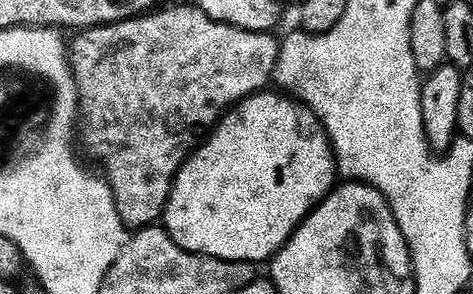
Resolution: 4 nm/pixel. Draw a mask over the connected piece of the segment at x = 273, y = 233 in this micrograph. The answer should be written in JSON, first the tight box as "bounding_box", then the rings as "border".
{"bounding_box":[162,89,337,264],"border":[[[264,89],[257,95],[250,95],[242,103],[230,108],[219,120],[217,126],[206,136],[204,142],[192,151],[191,156],[183,162],[183,167],[175,174],[175,184],[167,202],[167,209],[163,213],[162,222],[165,230],[171,234],[173,241],[181,245],[194,255],[208,255],[214,259],[233,261],[234,263],[266,264],[275,258],[283,246],[291,239],[291,234],[298,229],[300,223],[335,190],[337,186],[337,168],[335,166],[335,151],[331,148],[331,139],[321,125],[321,121],[304,103],[292,99],[286,93],[276,93],[274,90]]]}

